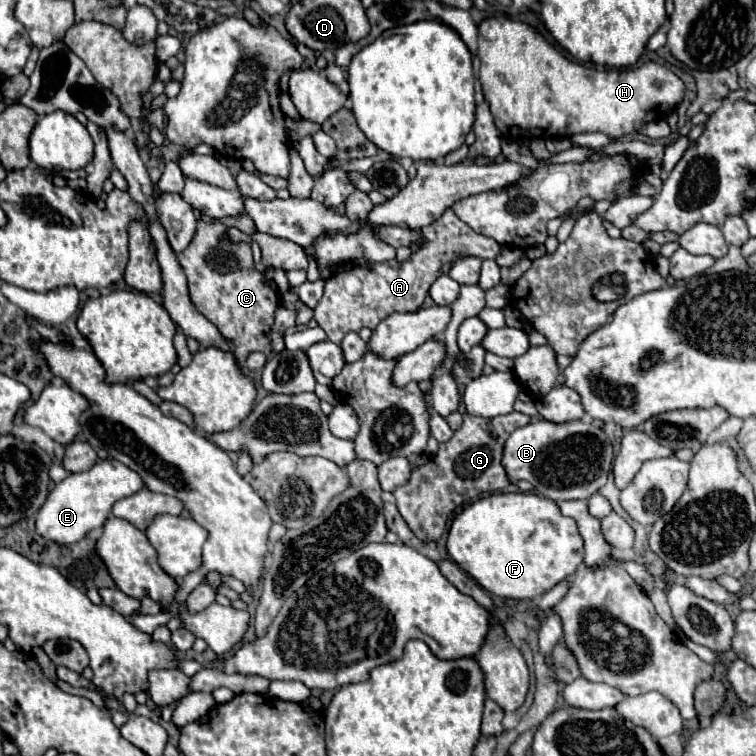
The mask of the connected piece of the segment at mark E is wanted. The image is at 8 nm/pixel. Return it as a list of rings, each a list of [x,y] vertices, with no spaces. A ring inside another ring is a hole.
[[[98,460],[92,468],[70,474],[54,486],[46,504],[40,508],[36,516],[36,532],[58,544],[74,544],[82,540],[90,530],[104,526],[116,500],[132,496],[142,488],[144,480],[140,478],[140,474],[130,470],[120,460]]]

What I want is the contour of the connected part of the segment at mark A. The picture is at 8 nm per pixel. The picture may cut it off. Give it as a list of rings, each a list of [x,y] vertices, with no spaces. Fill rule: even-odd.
[[[446,210],[436,222],[424,226],[420,230],[420,238],[424,240],[416,252],[406,262],[388,260],[388,262],[366,262],[362,266],[354,266],[342,272],[332,274],[324,282],[324,296],[314,308],[314,320],[326,332],[328,340],[340,344],[342,338],[352,330],[360,332],[362,328],[376,328],[378,322],[388,318],[394,312],[416,312],[430,284],[440,276],[448,274],[452,262],[464,256],[476,258],[496,258],[502,252],[502,246],[482,234],[476,234],[468,224],[464,224],[453,210]]]

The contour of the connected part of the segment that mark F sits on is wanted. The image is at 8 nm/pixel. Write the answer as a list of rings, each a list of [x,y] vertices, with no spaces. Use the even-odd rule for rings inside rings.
[[[532,492],[490,494],[464,508],[450,526],[446,542],[450,558],[468,572],[490,594],[514,600],[540,598],[564,578],[572,576],[584,560],[584,540],[572,518],[564,516],[554,500],[540,498]]]

